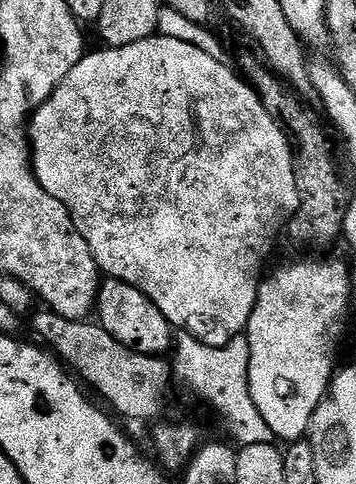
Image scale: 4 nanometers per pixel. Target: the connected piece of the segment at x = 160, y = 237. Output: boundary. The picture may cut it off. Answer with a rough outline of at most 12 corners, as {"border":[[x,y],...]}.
{"border":[[181,39],[84,55],[35,178],[108,278],[246,330],[299,206],[254,89]]}

